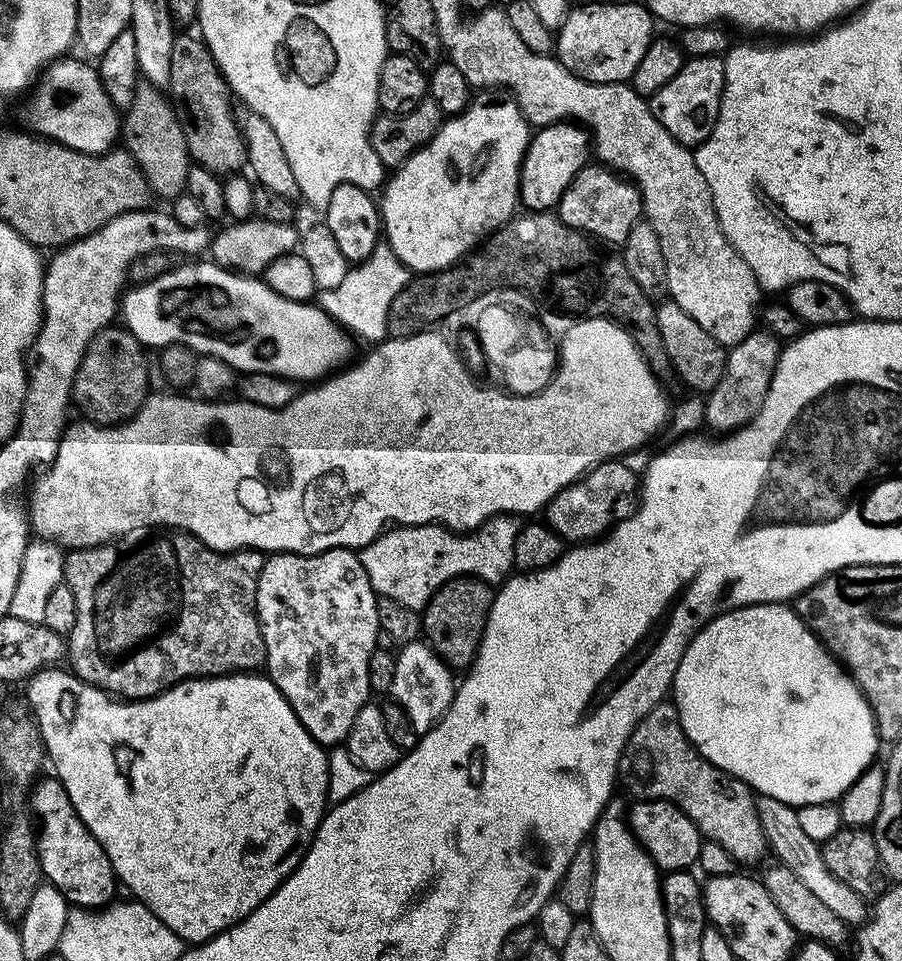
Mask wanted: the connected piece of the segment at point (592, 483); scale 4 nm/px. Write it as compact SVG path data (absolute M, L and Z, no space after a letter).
M620 458L604 460L588 469L570 486L558 490L542 513L543 523L549 531L569 545L579 546L607 536L616 525L634 515L636 505L640 503L642 480L638 472L624 462Z

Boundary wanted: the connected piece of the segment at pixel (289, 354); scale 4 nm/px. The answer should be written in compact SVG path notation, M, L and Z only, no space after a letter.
M204 262L185 263L173 272L162 274L162 278L152 280L149 284L129 287L123 293L122 320L124 316L123 323L129 332L135 334L139 344L153 350L165 348L167 344L185 344L198 354L225 360L237 373L261 372L293 382L319 381L343 369L353 359L353 337L316 302L282 298L282 294L270 290L263 279L227 272L211 262L200 263Z

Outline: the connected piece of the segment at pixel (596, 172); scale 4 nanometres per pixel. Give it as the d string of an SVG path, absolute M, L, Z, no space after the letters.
M592 162L573 178L570 186L566 186L558 205L558 215L566 226L574 230L584 232L605 245L622 246L631 228L642 220L640 190L631 179Z

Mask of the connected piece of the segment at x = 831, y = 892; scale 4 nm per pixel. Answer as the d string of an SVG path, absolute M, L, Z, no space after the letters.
M760 796L756 801L756 809L760 815L760 829L770 850L776 854L775 859L798 878L802 878L802 886L807 886L819 900L845 924L859 926L866 919L866 900L859 896L846 882L834 878L834 874L826 866L821 845L811 840L809 835L798 826L798 814L793 805L778 802L773 796Z

